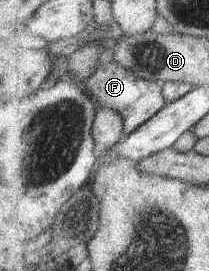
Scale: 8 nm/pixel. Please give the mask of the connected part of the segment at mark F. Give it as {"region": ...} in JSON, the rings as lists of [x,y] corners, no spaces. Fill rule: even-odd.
{"region":[[[114,61],[99,67],[99,70],[85,82],[89,94],[100,104],[100,108],[116,110],[123,117],[125,135],[132,135],[141,125],[144,125],[168,105],[161,85],[161,82],[140,79],[129,69]]]}

